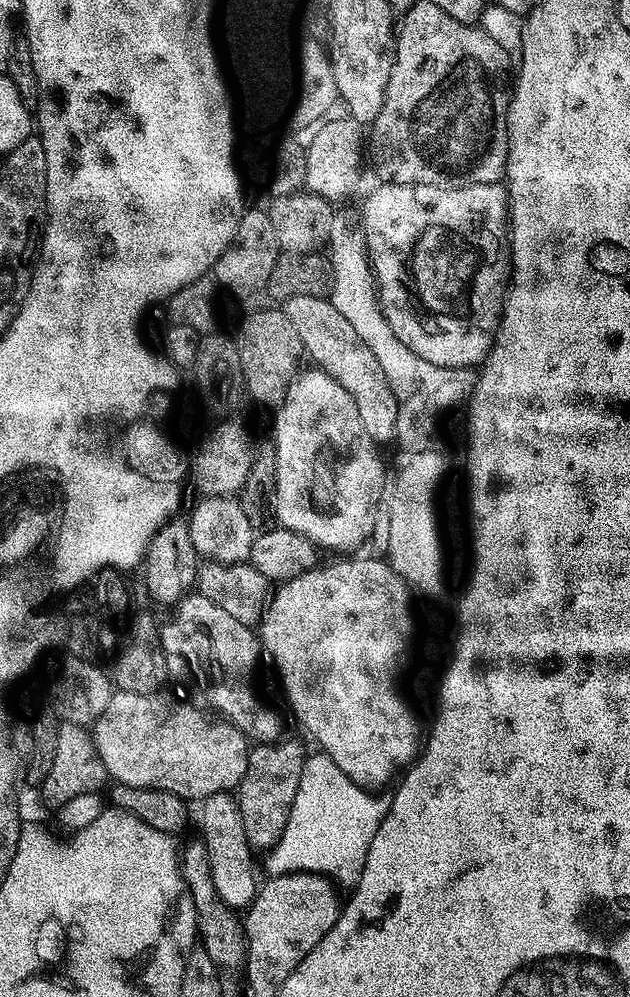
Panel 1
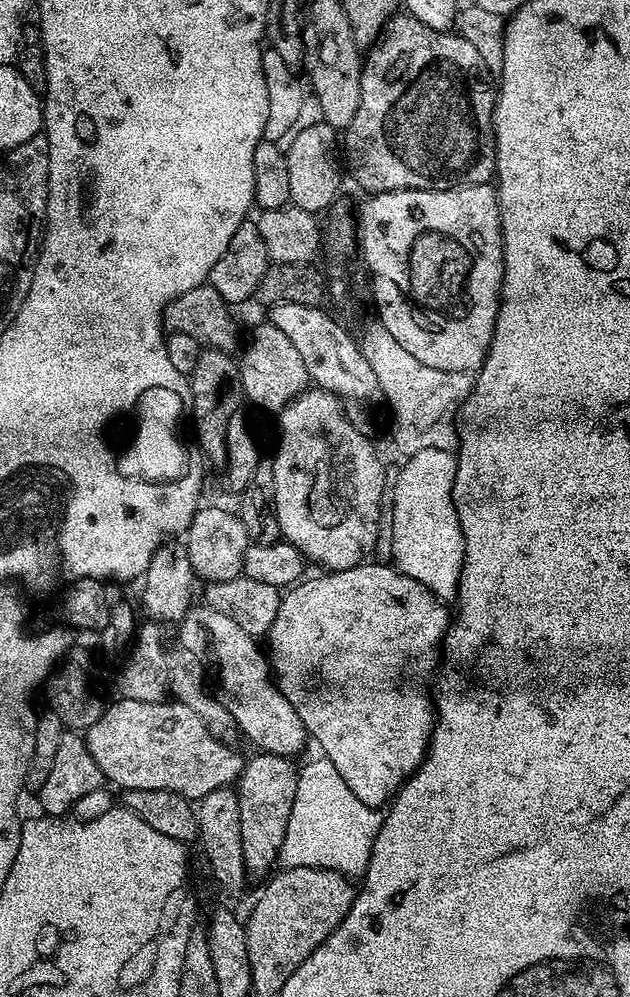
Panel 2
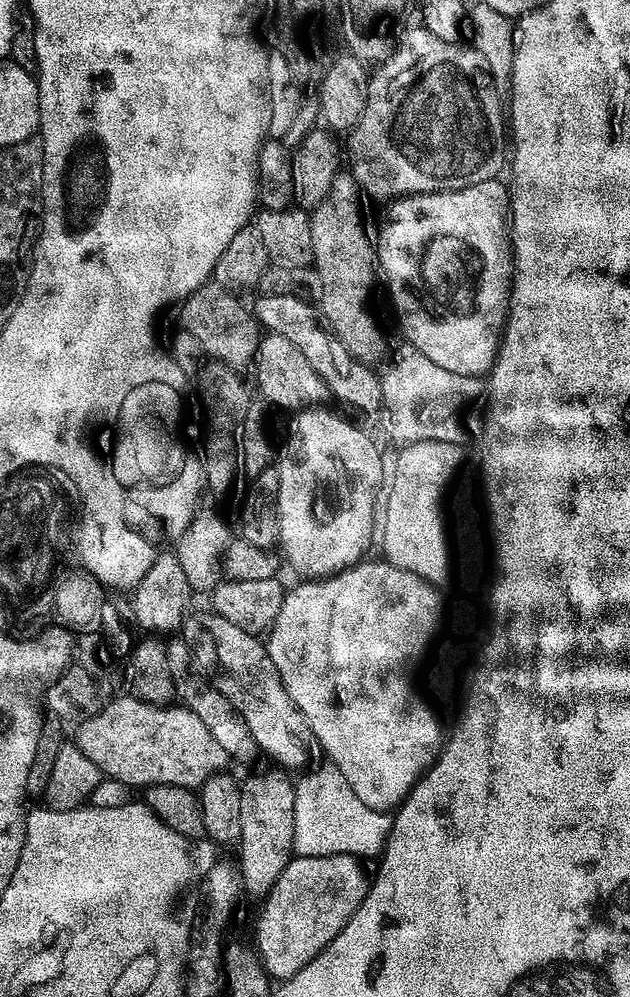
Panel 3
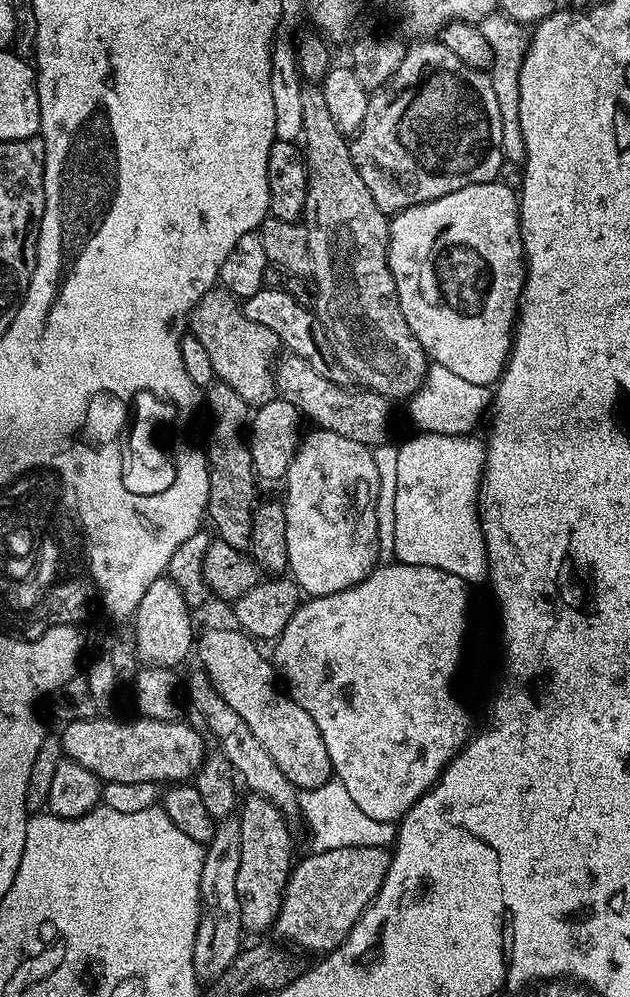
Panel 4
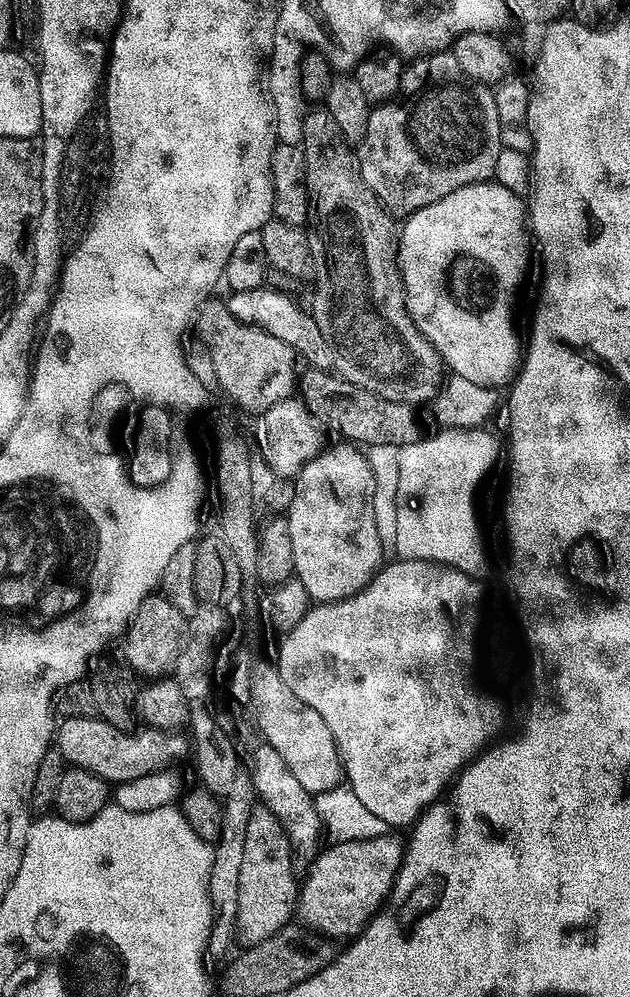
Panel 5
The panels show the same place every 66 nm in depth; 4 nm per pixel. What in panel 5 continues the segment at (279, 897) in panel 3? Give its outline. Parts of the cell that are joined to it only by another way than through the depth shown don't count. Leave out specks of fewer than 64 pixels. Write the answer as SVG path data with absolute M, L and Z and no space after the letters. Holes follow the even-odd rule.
M392 834L366 838L365 840L342 840L332 842L323 850L317 851L311 861L312 869L308 872L308 878L298 890L298 912L304 915L303 923L309 929L323 934L328 938L334 936L348 936L355 938L368 927L369 920L384 907L388 896L392 893L392 885L396 882L396 871L404 860L405 845L400 844L392 837Z

